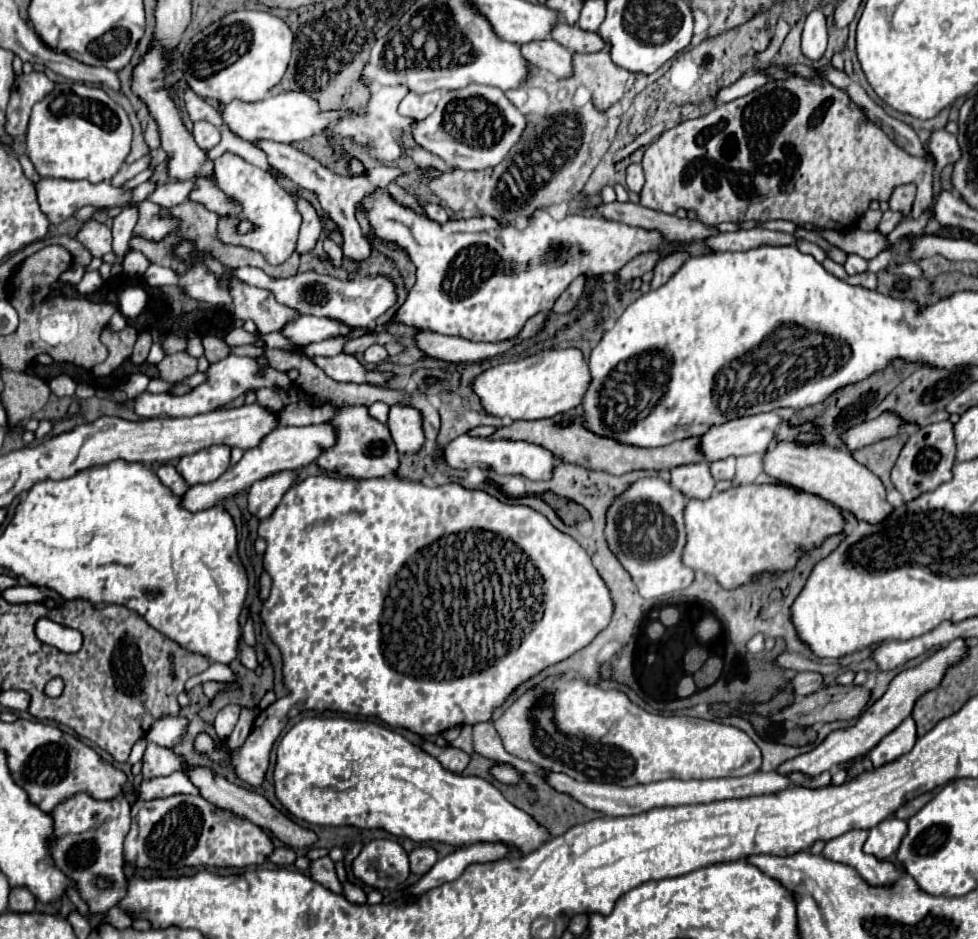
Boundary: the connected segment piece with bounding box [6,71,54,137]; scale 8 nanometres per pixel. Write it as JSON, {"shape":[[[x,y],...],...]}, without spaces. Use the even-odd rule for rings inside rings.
{"shape":[[[32,71],[30,75],[20,75],[14,81],[10,103],[6,109],[6,133],[10,137],[18,137],[26,133],[30,111],[34,103],[44,99],[54,89],[54,83],[38,71]]]}

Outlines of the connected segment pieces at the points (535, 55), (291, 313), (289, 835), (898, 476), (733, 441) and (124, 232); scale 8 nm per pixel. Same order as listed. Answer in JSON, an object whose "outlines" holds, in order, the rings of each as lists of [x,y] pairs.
{"outlines":[[[[554,39],[526,43],[522,45],[522,55],[542,71],[552,73],[556,79],[568,79],[574,73],[572,71],[574,53],[570,53],[566,47],[562,47]]],[[[234,281],[230,287],[234,297],[234,315],[242,321],[252,319],[262,335],[272,331],[282,331],[292,319],[298,317],[298,311],[276,301],[272,291],[250,287],[246,283]]],[[[194,767],[194,769],[188,771],[188,777],[190,777],[190,781],[198,787],[200,795],[202,795],[204,799],[208,799],[212,805],[216,805],[216,807],[220,807],[220,809],[226,809],[226,811],[232,811],[234,815],[240,815],[240,817],[252,821],[254,825],[258,825],[258,827],[262,827],[262,829],[266,829],[266,831],[270,831],[270,833],[272,833],[276,839],[280,839],[284,845],[288,845],[288,847],[292,847],[292,849],[308,849],[308,847],[314,845],[314,841],[316,841],[316,833],[314,833],[314,831],[304,829],[304,827],[300,827],[300,825],[296,825],[294,821],[290,821],[290,817],[286,817],[286,815],[282,815],[278,809],[274,809],[262,795],[258,795],[258,793],[254,793],[254,791],[246,791],[246,789],[234,785],[234,783],[228,783],[224,777],[212,775],[212,771],[210,771],[208,767]]],[[[940,421],[926,425],[912,433],[898,455],[898,461],[892,469],[892,483],[904,495],[904,501],[912,501],[918,495],[936,489],[940,483],[952,479],[952,465],[956,461],[956,441],[954,425],[950,421]]],[[[768,411],[768,413],[750,415],[750,417],[740,417],[740,419],[724,423],[724,425],[714,425],[708,433],[702,435],[700,451],[704,453],[706,461],[718,461],[718,459],[726,459],[726,457],[740,457],[740,455],[754,455],[754,453],[762,455],[768,449],[768,445],[772,443],[780,423],[784,423],[784,417],[776,411]]],[[[124,209],[114,217],[114,251],[124,253],[132,235],[132,227],[136,225],[136,209]]]]}

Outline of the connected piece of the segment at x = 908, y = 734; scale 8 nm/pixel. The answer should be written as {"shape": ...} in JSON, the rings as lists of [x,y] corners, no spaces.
{"shape":[[[912,717],[904,719],[898,729],[894,729],[892,733],[888,733],[870,753],[870,761],[874,767],[882,767],[886,763],[896,761],[898,757],[906,755],[908,751],[912,751],[916,743],[916,723]]]}

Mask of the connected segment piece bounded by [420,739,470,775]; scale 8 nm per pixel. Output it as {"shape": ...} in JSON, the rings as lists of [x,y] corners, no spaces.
{"shape":[[[422,739],[422,749],[426,751],[426,753],[430,753],[430,755],[434,755],[440,763],[442,763],[442,767],[444,769],[448,769],[448,771],[452,771],[452,773],[462,773],[464,769],[466,769],[466,765],[468,765],[468,761],[470,761],[470,755],[468,753],[464,753],[464,751],[460,751],[460,749],[442,749],[442,747],[436,747],[432,741],[428,741],[428,739]]]}

